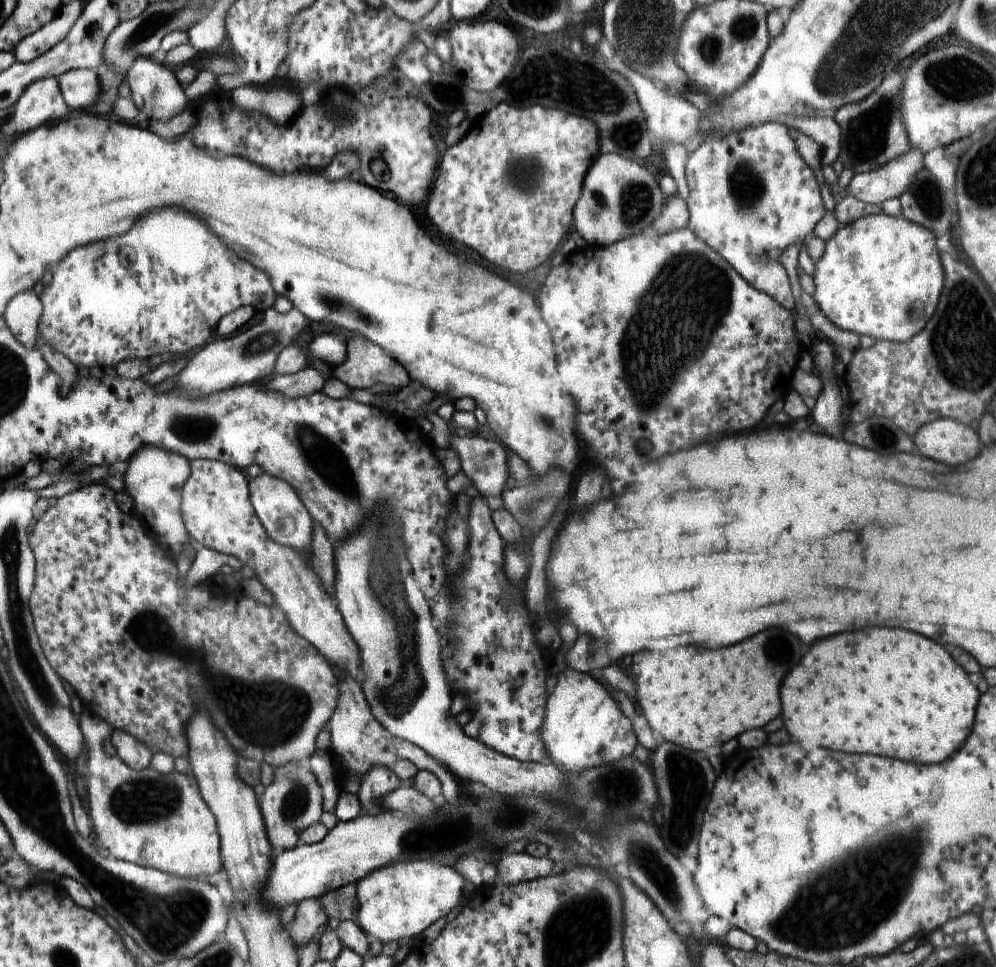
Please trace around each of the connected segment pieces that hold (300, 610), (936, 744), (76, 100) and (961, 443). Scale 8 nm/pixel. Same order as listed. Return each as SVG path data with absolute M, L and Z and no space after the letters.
M193 459L191 476L183 487L183 520L190 534L198 539L199 547L211 548L222 554L236 556L243 566L254 570L256 578L274 596L274 607L285 616L289 625L302 638L310 638L330 662L338 664L352 678L360 680L358 670L358 646L346 632L344 620L338 612L336 600L326 592L321 578L315 573L309 556L291 546L282 546L269 537L251 500L248 500L248 485L240 469L230 463L210 459Z
M866 628L866 630L856 630L856 632L846 632L846 634L836 634L824 640L814 642L802 662L786 676L782 682L782 688L779 690L780 700L782 700L782 720L784 728L788 730L792 741L806 744L808 750L812 748L828 748L828 750L838 750L838 752L860 752L860 754L878 754L878 756L888 756L888 758L898 758L906 762L916 762L916 764L932 764L940 762L940 752L942 758L950 752L954 754L958 746L964 742L968 736L968 728L974 722L976 706L978 706L978 690L968 682L966 672L950 658L950 654L944 650L934 640L928 640L920 634L908 632L908 630L898 630L898 628Z
M91 69L67 70L58 77L58 84L70 112L90 112L101 93L97 72Z
M937 418L914 434L914 444L926 458L948 466L966 464L980 452L980 440L970 425L949 418Z

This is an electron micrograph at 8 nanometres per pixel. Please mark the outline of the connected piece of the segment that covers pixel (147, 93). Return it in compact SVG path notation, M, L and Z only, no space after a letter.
M152 56L136 57L135 62L125 74L125 80L128 81L128 86L131 88L132 102L137 106L139 112L146 114L150 120L168 120L172 116L180 116L184 108L188 106L188 100L180 84L176 82L174 74L168 68L156 64Z

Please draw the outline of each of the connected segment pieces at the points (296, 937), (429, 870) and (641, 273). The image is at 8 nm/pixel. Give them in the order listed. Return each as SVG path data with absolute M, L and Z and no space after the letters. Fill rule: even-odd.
M308 899L297 904L292 924L286 928L289 939L297 949L303 949L310 940L317 939L328 918L318 899Z
M430 861L395 862L390 866L383 866L355 883L355 893L359 902L356 922L370 942L380 940L382 944L386 944L386 942L394 942L400 938L407 938L410 941L410 936L420 935L420 932L426 930L432 922L436 923L442 916L446 917L452 908L456 908L456 904L462 900L462 888L466 883L462 875L456 874L452 867L438 864L434 866L430 864Z
M679 230L658 238L654 238L654 234L649 234L641 238L616 241L605 247L591 247L589 244L577 247L576 252L570 254L560 266L550 270L538 302L542 316L550 326L559 370L564 374L564 368L570 368L568 374L572 374L572 384L568 392L572 394L580 408L577 439L580 440L580 444L584 442L584 446L590 448L588 450L606 468L610 478L618 478L624 484L632 482L634 470L638 470L638 466L644 466L646 462L652 462L666 454L674 454L674 450L680 450L686 444L704 442L708 438L720 438L722 430L742 432L756 426L778 398L786 396L793 390L796 368L803 352L803 347L794 338L795 311L785 309L765 292L750 286L749 282L734 272L734 268L728 262L724 262L714 250L706 246L706 242L702 242L690 230ZM642 440L650 444L648 452L640 452L638 442Z

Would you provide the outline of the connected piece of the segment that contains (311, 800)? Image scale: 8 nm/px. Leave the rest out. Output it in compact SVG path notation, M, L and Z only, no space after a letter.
M288 763L274 769L274 780L265 786L262 794L261 813L265 819L269 843L284 851L294 849L300 843L301 834L317 823L324 812L324 795L317 777L308 767Z

